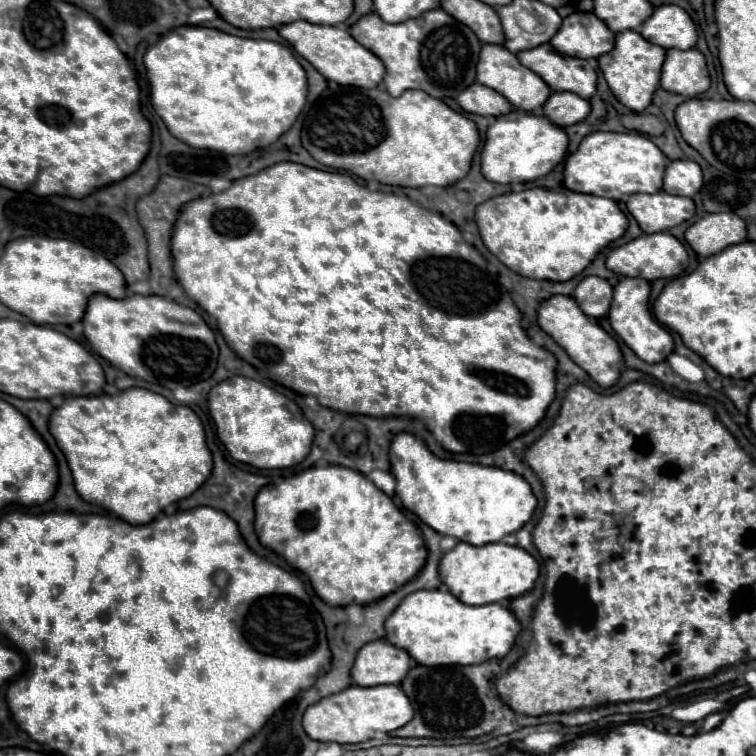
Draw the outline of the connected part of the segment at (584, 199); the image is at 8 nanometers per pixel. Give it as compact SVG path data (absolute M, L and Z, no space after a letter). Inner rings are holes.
M531 188L523 192L509 192L503 196L495 196L475 210L475 222L481 234L483 244L487 250L497 256L507 268L513 272L535 278L535 280L553 280L553 282L567 282L581 274L597 256L601 248L605 248L609 242L623 236L627 230L627 218L617 206L615 200L593 196L593 194L579 194L567 188Z

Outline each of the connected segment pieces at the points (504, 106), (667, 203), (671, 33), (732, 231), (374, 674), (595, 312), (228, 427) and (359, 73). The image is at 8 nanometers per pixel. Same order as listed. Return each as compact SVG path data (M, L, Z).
M475 82L457 96L457 104L471 114L479 116L501 116L511 110L511 104L491 88Z
M661 190L655 194L631 194L627 200L627 210L643 232L653 234L693 218L695 204L691 198L673 196Z
M659 6L645 20L641 36L651 44L657 44L665 50L689 50L697 42L697 30L691 16L679 6Z
M733 212L705 214L685 230L687 244L701 256L713 256L729 244L747 240L745 222Z
M387 640L367 642L355 656L351 678L357 686L399 684L411 668L411 658L405 650Z
M587 276L577 284L573 298L587 316L603 318L609 312L609 304L613 300L613 288L609 286L607 280L599 276Z
M231 376L215 384L209 392L209 412L229 454L255 468L289 468L299 464L311 450L315 432L299 406L253 378Z
M297 20L281 26L279 34L295 48L299 56L311 62L327 80L333 80L343 86L357 86L357 88L375 88L383 82L385 66L381 64L381 60L377 60L377 56L373 56L373 52L357 44L357 40L353 40L347 28L319 26L305 20Z

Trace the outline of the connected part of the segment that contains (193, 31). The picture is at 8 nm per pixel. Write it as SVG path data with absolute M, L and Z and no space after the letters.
M177 26L145 52L151 104L167 130L193 148L251 154L285 134L307 98L305 70L279 42L225 34L205 26Z

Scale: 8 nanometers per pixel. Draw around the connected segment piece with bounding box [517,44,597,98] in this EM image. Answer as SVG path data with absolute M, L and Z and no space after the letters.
M541 44L531 50L517 54L521 64L537 72L551 90L575 92L581 98L591 98L595 94L597 72L587 60L561 56L551 44Z

